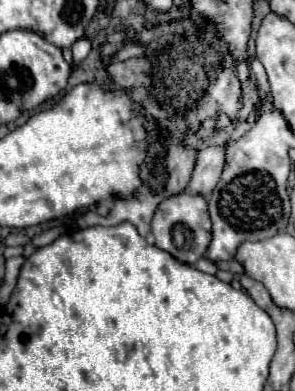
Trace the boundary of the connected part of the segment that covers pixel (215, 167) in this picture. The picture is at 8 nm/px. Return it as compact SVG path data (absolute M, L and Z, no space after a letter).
M208 146L198 152L198 162L192 174L192 180L188 182L186 190L190 194L210 194L214 186L218 184L222 170L226 166L226 150L228 146Z

